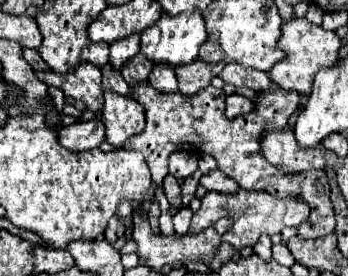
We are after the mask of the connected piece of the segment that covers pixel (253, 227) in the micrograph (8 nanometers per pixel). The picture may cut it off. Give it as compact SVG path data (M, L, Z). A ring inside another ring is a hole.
M239 189L237 193L229 193L229 195L217 193L217 191L207 191L207 195L201 199L201 209L191 219L191 227L187 233L199 233L221 217L233 219L233 227L223 235L222 241L241 249L247 245L255 245L261 235L281 233L283 227L299 227L309 217L309 205L305 201L299 201L293 197L281 199L281 197L273 197L265 191L253 191L253 189Z

